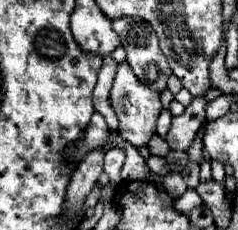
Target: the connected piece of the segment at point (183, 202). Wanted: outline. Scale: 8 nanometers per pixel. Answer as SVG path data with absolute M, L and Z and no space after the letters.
M187 189L187 191L173 203L175 211L179 211L179 213L189 213L193 207L199 207L199 205L203 205L203 199L197 195L195 189Z

